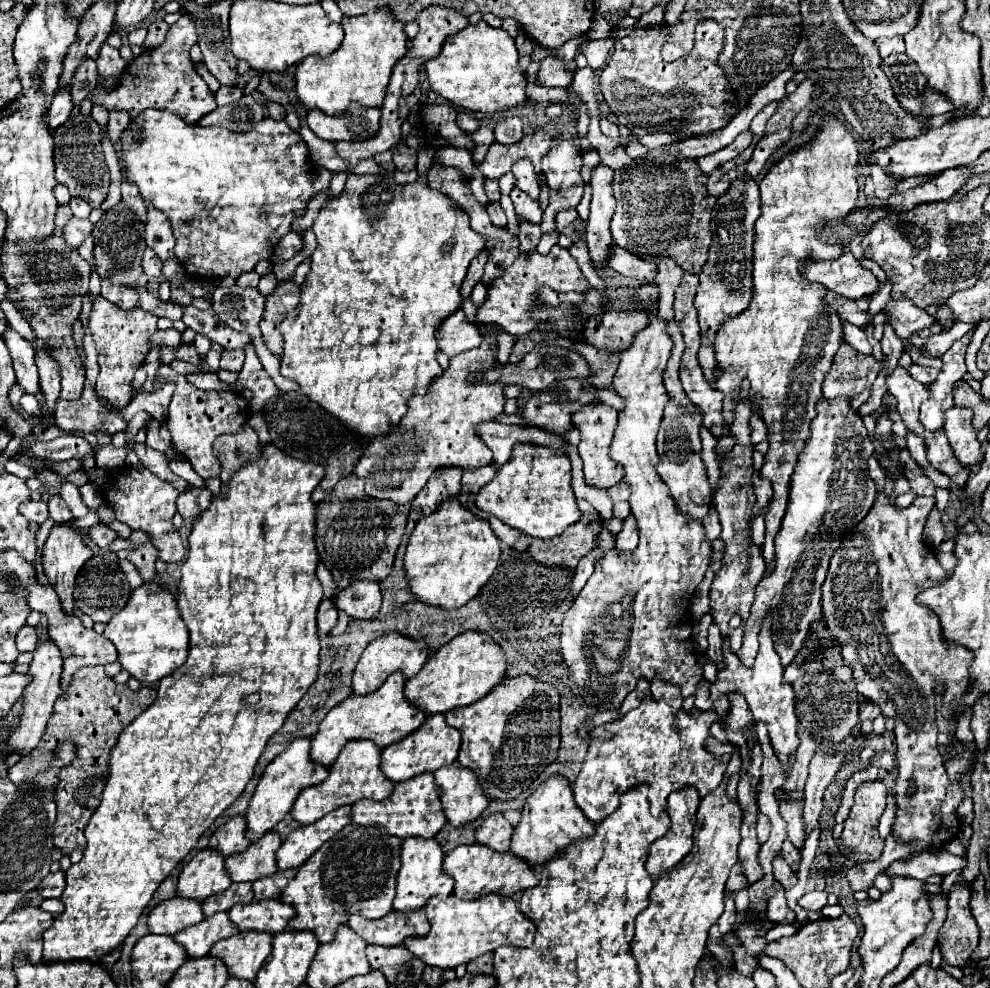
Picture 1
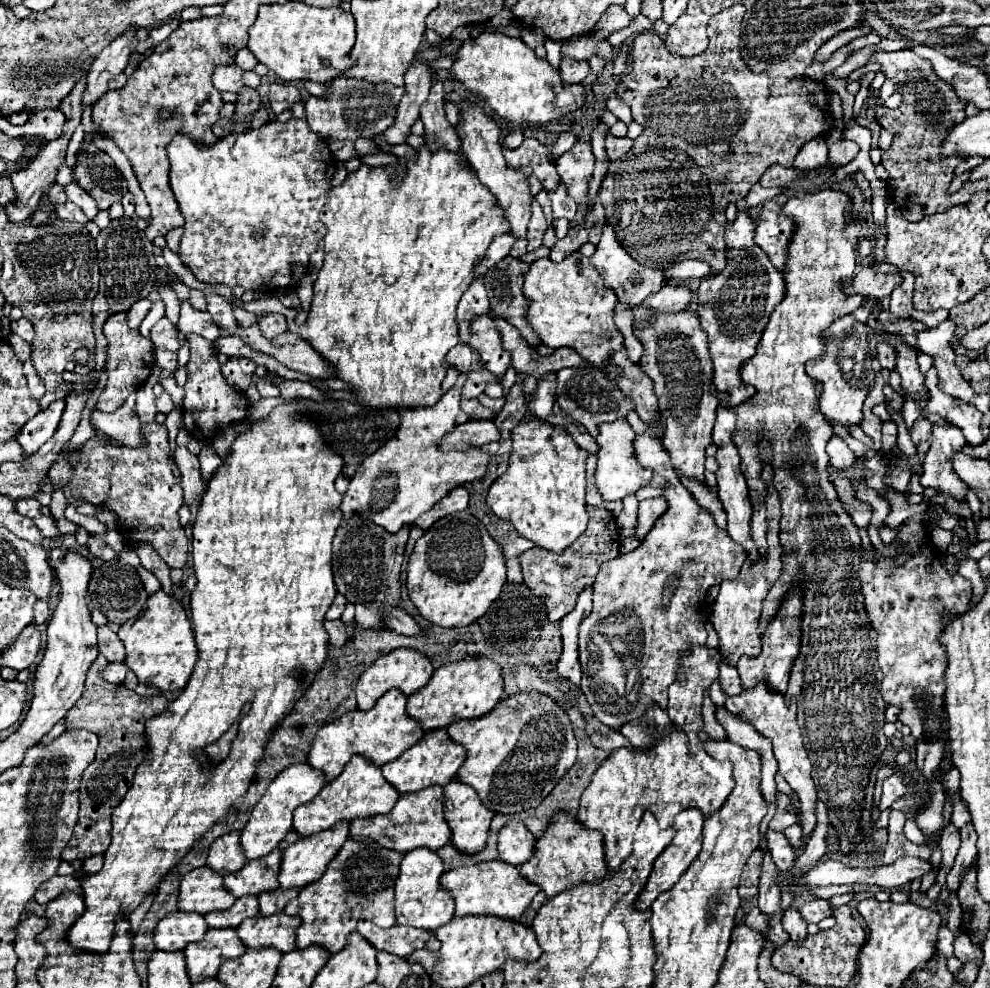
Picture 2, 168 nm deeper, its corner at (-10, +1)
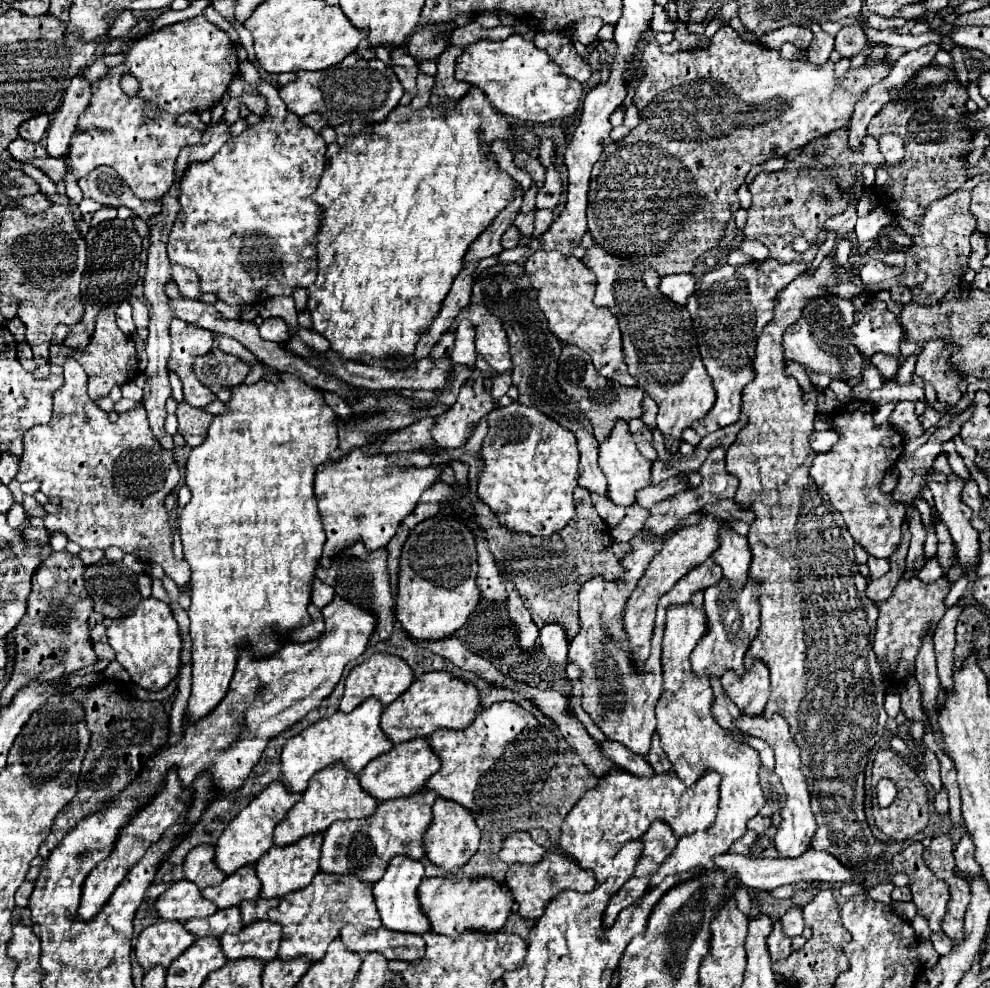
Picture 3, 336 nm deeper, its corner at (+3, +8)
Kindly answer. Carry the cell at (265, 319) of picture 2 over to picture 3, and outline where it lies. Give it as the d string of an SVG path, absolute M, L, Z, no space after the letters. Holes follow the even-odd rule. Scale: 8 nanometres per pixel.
M268 318L260 326L260 336L264 340L284 344L286 340L290 340L290 330L288 330L288 326L286 326L286 322L282 318Z

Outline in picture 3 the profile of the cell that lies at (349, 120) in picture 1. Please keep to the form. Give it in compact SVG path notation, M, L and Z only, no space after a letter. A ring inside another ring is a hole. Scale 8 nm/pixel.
M350 54L336 68L326 68L320 72L300 72L294 82L280 88L280 98L296 116L306 114L322 114L326 116L330 126L338 126L344 122L364 120L364 122L380 122L392 112L404 94L402 84L388 64L378 58L362 58Z

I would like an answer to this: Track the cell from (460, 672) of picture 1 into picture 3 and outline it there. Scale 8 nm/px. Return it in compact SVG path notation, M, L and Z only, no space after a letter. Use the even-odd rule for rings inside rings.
M428 672L428 676L416 678L398 700L384 708L380 728L392 744L402 744L414 738L430 738L440 728L464 730L474 722L478 708L478 690L470 682L460 682L448 672Z

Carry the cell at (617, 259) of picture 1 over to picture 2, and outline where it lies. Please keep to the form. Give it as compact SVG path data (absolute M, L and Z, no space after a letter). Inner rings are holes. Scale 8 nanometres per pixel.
M685 260L681 263L675 263L673 267L663 271L665 279L689 279L702 278L711 273L711 267L707 263L699 260Z

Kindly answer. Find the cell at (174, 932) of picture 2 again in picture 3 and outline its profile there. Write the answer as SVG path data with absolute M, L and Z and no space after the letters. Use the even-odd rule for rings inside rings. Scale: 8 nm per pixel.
M158 920L156 924L148 926L142 930L142 934L136 940L136 960L138 964L144 968L144 972L148 972L154 966L162 966L162 968L170 968L170 964L184 954L194 942L194 936L188 936L188 932L184 932L182 924L172 924L170 920Z

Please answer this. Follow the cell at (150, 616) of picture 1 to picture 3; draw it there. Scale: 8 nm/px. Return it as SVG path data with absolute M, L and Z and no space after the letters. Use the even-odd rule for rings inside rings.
M144 598L131 614L116 618L108 626L108 644L116 652L116 660L128 670L132 682L144 690L162 690L166 688L180 670L180 632L168 604L158 602L156 598Z

